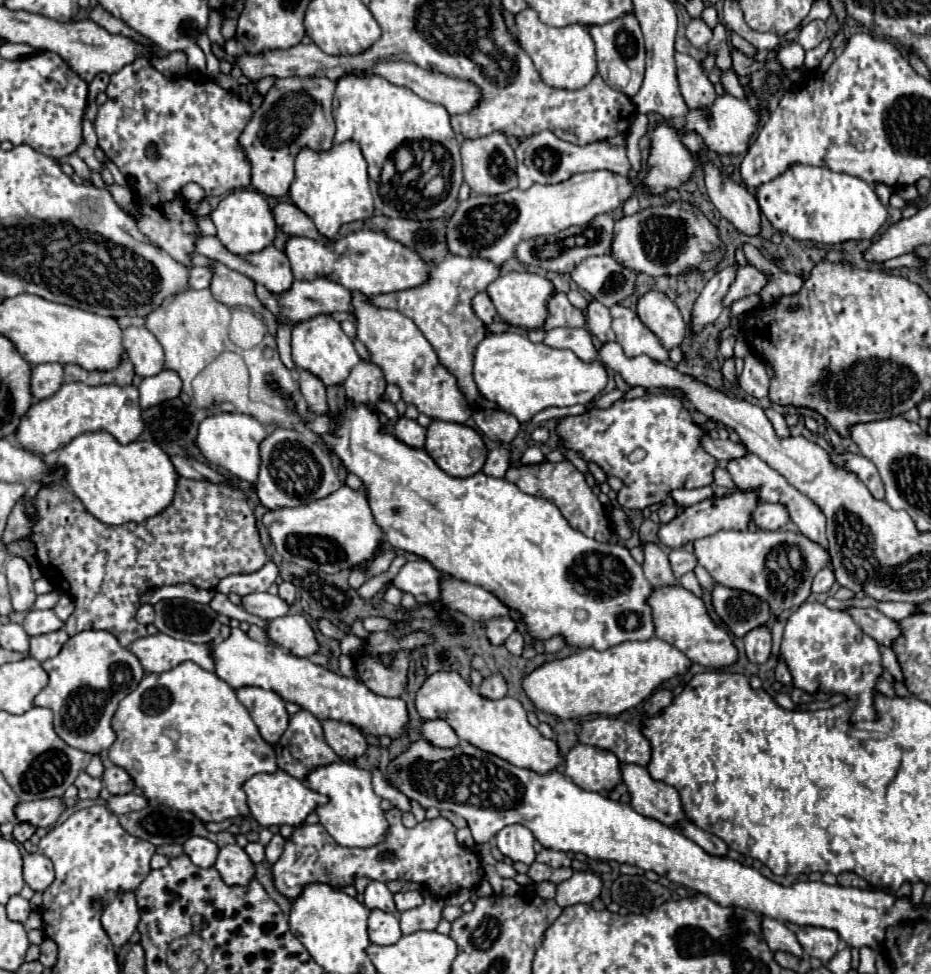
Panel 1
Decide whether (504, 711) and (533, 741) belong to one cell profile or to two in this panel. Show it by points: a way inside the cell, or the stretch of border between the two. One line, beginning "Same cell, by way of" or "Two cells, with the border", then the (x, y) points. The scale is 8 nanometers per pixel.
Same cell, by way of (529, 742)

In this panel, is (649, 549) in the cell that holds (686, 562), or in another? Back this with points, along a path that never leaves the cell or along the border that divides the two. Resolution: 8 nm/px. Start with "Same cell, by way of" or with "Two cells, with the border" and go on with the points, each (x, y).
Two cells, with the border (668, 550), (668, 559), (669, 562), (671, 562), (673, 574), (678, 579), (680, 579)

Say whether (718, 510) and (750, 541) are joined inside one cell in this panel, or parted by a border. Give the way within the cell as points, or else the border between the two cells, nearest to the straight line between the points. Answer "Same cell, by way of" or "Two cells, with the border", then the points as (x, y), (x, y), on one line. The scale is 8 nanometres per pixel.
Two cells, with the border (692, 545), (695, 543), (695, 540), (711, 536), (711, 534), (721, 530), (743, 531), (750, 528)

